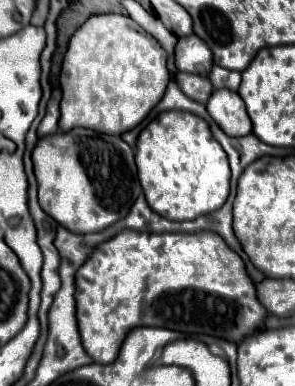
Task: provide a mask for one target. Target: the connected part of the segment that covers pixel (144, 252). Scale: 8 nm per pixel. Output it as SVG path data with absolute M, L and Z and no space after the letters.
M124 229L112 239L94 247L88 259L74 275L76 281L76 319L82 347L96 363L112 363L122 339L134 327L166 327L186 335L212 335L232 343L252 335L266 317L256 299L256 289L246 275L242 259L228 249L220 235L214 233L138 233Z

